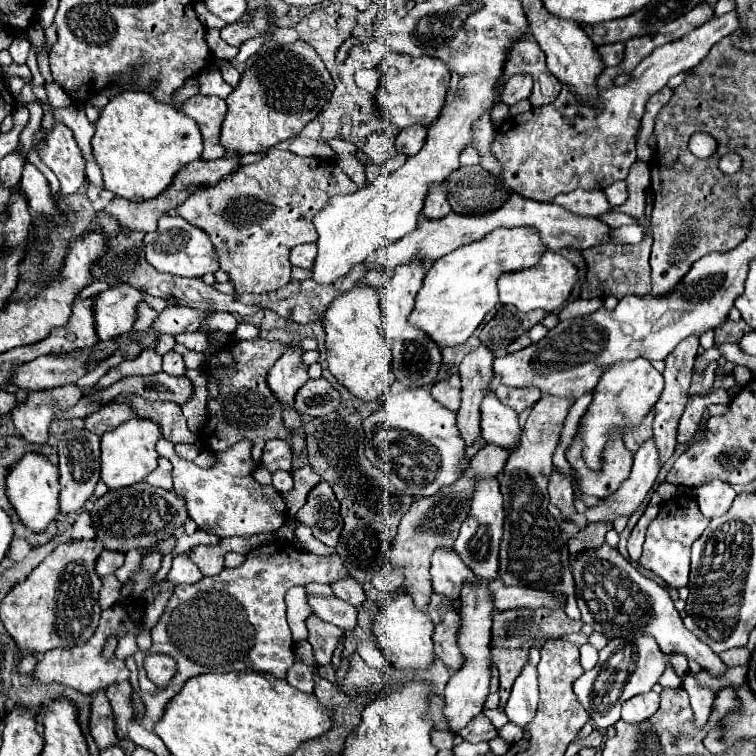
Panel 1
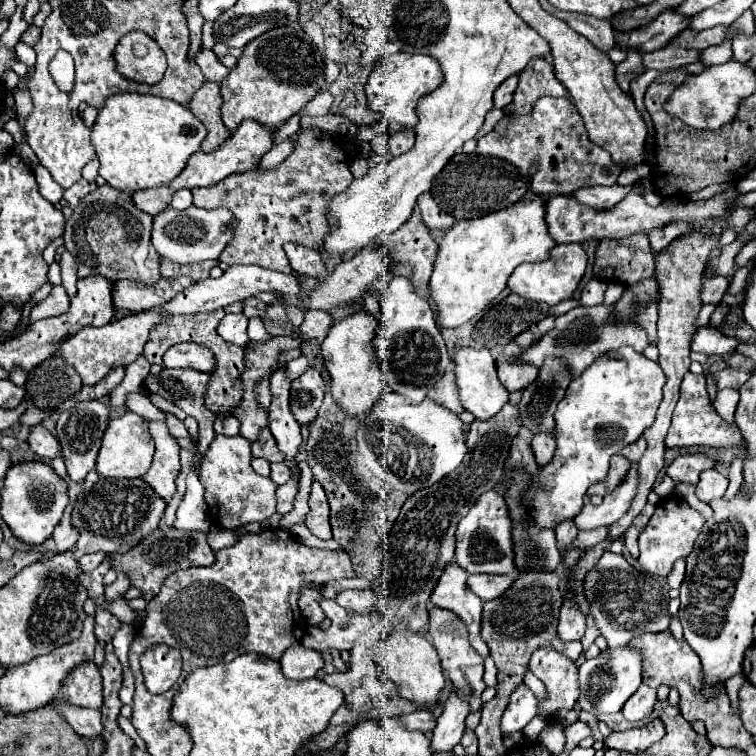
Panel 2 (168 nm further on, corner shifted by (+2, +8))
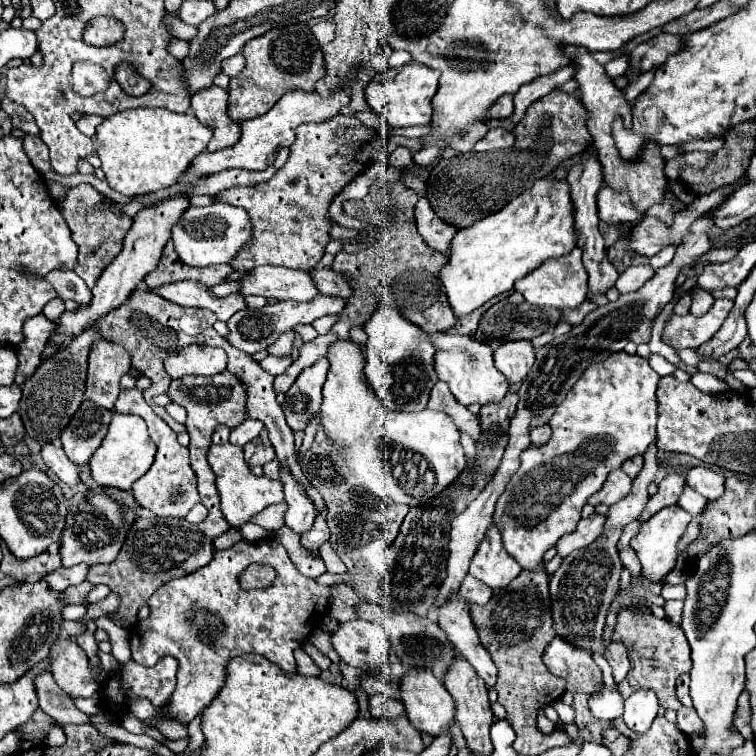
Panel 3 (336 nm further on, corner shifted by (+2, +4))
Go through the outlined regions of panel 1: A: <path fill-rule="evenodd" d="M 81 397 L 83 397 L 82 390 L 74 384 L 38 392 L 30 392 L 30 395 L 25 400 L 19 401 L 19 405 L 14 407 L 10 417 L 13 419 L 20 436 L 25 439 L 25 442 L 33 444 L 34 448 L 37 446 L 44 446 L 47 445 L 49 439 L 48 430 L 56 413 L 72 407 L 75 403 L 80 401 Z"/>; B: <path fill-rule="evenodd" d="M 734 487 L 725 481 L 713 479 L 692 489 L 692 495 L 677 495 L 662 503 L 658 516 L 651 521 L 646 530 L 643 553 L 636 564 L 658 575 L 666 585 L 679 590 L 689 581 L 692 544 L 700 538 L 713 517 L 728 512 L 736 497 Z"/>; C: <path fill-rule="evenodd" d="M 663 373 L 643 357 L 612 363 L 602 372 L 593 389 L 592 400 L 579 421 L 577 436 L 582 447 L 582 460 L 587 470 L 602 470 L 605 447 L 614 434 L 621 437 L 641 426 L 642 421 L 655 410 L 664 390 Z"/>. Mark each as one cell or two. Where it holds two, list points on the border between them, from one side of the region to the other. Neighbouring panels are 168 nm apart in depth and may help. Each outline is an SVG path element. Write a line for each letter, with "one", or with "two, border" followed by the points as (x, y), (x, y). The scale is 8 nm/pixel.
A: one
B: two, border (692, 494), (698, 509), (710, 520)
C: one

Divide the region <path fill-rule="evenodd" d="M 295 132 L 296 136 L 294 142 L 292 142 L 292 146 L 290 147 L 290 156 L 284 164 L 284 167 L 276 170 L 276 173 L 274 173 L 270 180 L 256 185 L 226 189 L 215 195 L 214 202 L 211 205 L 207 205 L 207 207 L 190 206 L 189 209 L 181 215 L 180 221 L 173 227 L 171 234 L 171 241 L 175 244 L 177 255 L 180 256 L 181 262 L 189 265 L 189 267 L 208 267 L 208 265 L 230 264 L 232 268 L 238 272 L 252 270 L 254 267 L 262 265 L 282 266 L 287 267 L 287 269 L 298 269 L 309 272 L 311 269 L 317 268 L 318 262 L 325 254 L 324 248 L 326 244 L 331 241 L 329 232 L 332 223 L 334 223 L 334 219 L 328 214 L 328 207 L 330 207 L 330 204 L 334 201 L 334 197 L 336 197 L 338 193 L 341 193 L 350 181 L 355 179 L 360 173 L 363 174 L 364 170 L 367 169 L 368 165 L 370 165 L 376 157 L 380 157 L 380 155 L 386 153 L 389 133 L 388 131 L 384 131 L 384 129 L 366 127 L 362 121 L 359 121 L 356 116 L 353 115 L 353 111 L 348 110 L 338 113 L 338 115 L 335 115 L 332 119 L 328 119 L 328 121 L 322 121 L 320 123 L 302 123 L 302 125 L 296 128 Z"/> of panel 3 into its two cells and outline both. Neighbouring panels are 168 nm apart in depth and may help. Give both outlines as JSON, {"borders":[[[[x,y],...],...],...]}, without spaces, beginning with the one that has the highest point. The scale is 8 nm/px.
{"borders":[[[[348,110],[338,113],[328,121],[302,123],[295,132],[290,156],[284,167],[276,170],[270,180],[246,187],[232,187],[215,195],[214,201],[224,201],[244,208],[252,220],[251,244],[230,260],[230,265],[235,271],[252,270],[262,265],[282,266],[309,272],[317,268],[318,262],[325,254],[326,244],[331,241],[329,232],[334,219],[328,214],[328,207],[350,181],[360,173],[363,174],[376,157],[386,153],[389,138],[388,131],[366,127],[353,115],[353,111]]],[[[214,201],[211,205],[190,206],[181,215],[180,221],[172,229],[171,241],[175,244],[181,262],[189,267],[230,264],[230,260],[251,244],[253,236],[252,220],[242,207]]]]}

